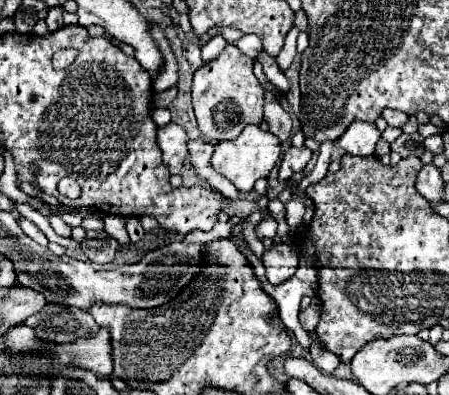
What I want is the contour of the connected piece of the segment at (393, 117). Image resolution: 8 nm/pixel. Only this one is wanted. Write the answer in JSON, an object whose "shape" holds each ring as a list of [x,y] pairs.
{"shape":[[[383,110],[383,118],[387,120],[387,124],[389,126],[397,126],[397,128],[401,128],[405,122],[407,122],[407,114],[401,114],[401,112],[395,112],[395,110]]]}

